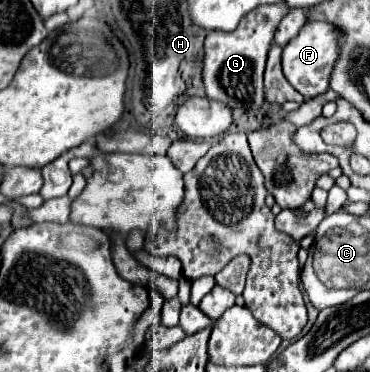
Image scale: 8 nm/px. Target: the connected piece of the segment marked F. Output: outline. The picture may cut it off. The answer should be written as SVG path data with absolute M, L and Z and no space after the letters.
M309 21L299 31L299 35L283 47L283 75L305 99L317 97L329 89L329 73L339 53L339 37L341 31L337 31L337 27L333 27L331 23Z

